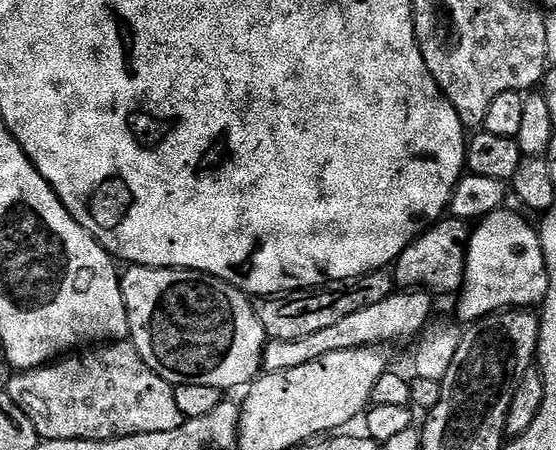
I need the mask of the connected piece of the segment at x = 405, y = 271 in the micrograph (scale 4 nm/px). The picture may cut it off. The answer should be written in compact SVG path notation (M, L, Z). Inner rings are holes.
M451 215L436 222L422 236L416 237L402 251L402 255L394 263L394 281L401 290L423 291L433 295L439 293L459 294L464 287L466 271L466 255L468 240L472 238L469 222Z

